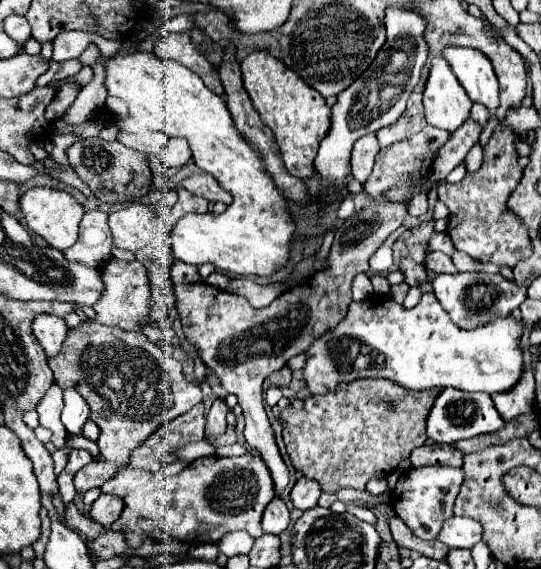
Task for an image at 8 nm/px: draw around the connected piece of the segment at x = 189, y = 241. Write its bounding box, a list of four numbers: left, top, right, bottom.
[99,51,295,275]

